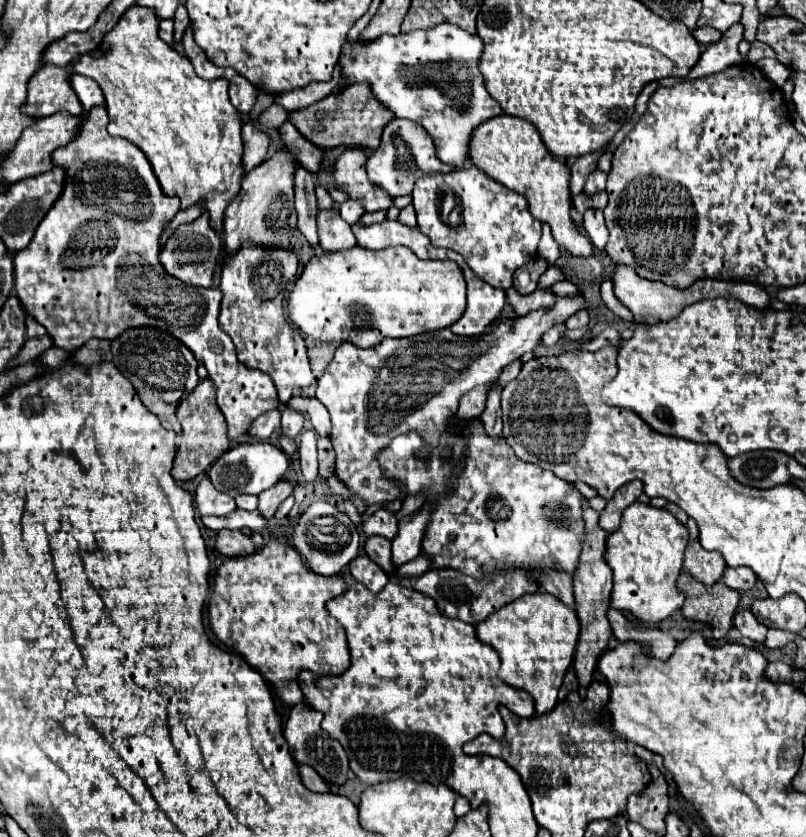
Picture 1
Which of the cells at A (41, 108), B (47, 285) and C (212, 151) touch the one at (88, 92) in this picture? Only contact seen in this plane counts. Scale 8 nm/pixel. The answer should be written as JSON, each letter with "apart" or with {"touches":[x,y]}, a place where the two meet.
{"A":{"touches":[76,94]},"B":{"touches":[95,106]},"C":{"touches":[96,82]}}

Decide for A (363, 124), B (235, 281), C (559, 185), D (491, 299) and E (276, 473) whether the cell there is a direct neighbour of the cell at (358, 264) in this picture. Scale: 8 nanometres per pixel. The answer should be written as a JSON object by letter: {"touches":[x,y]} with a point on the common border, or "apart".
{"A":"apart","B":{"touches":[288,317]},"C":"apart","D":{"touches":[465,294]},"E":"apart"}

